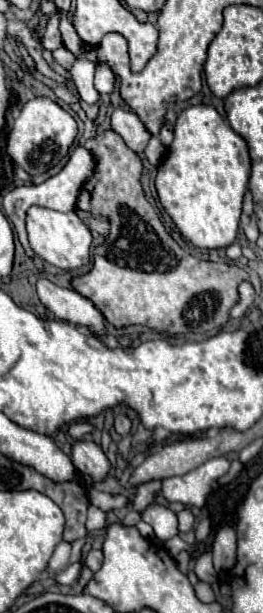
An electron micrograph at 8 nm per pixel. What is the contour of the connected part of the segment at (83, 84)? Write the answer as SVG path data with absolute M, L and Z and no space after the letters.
M77 59L71 67L71 75L77 87L77 93L89 105L95 105L99 101L99 93L95 91L95 85L93 85L93 73L95 73L95 65L85 59Z

